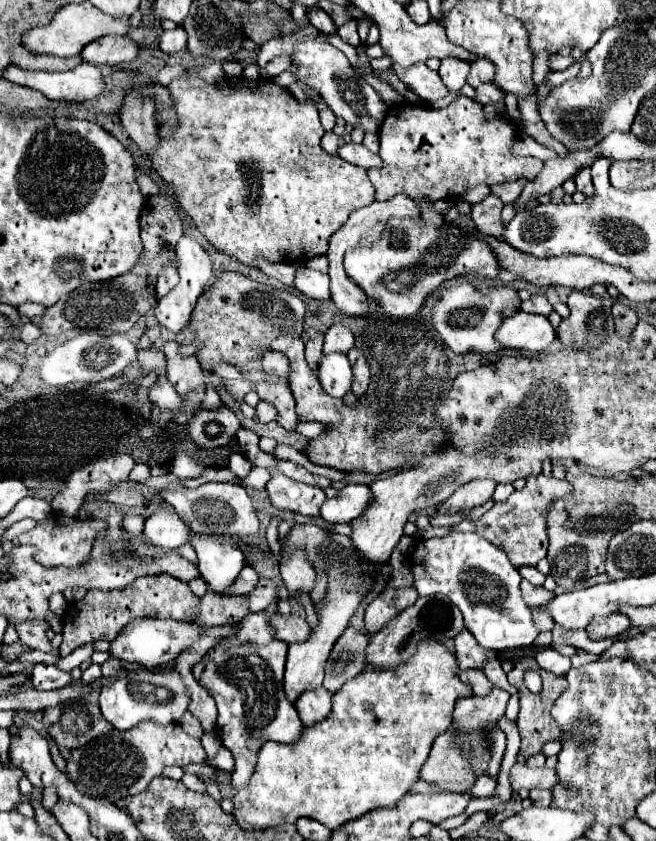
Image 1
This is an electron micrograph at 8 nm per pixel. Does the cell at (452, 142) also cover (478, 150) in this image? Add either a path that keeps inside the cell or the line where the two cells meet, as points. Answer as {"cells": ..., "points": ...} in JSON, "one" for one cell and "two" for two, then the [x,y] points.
{"cells":"one","points":[[465,143]]}

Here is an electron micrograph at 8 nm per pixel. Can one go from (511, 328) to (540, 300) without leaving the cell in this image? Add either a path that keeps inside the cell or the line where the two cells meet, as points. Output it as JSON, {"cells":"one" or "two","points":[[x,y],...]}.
{"cells":"two","points":[[519,310],[525,311],[526,313],[533,313],[543,315],[544,317],[548,317]]}

